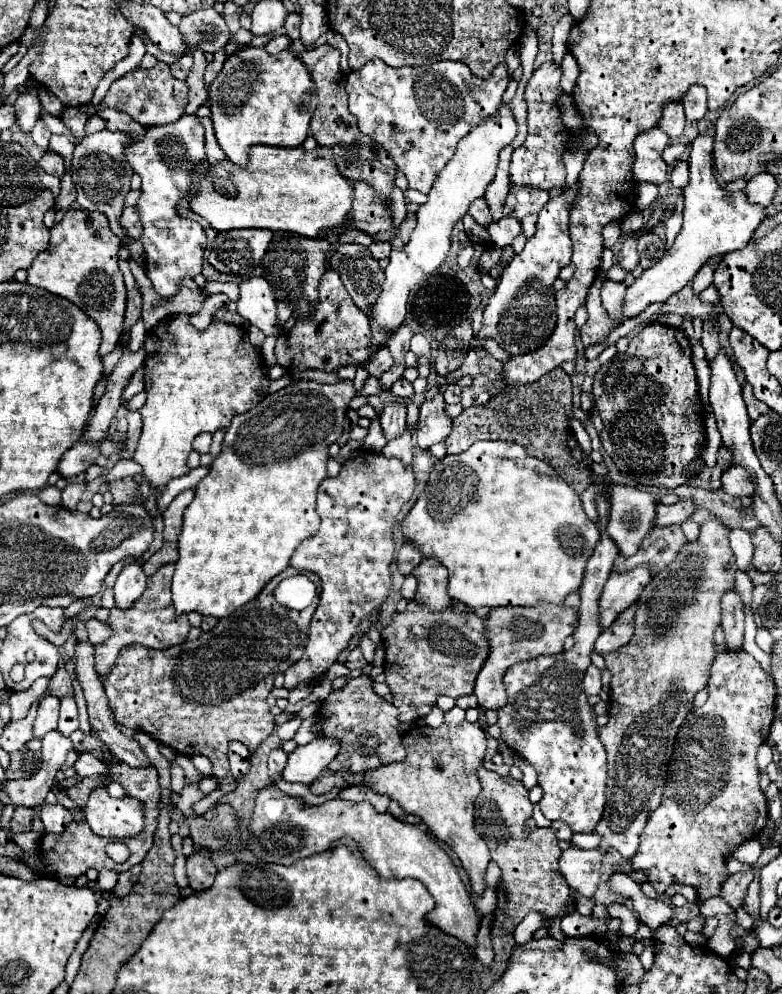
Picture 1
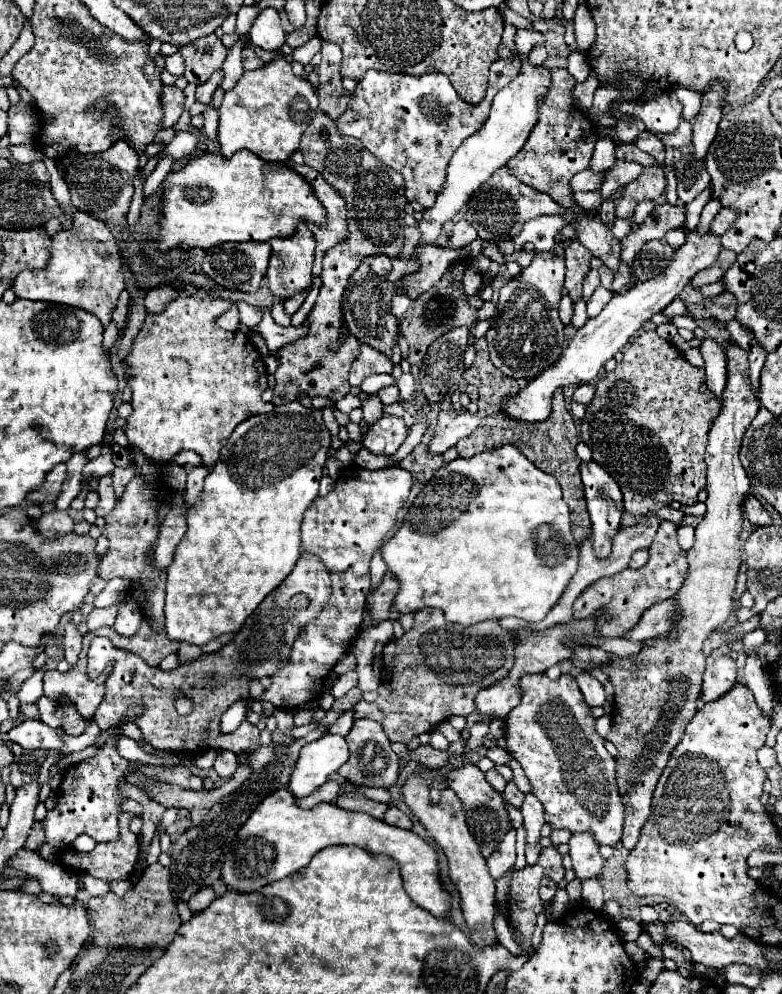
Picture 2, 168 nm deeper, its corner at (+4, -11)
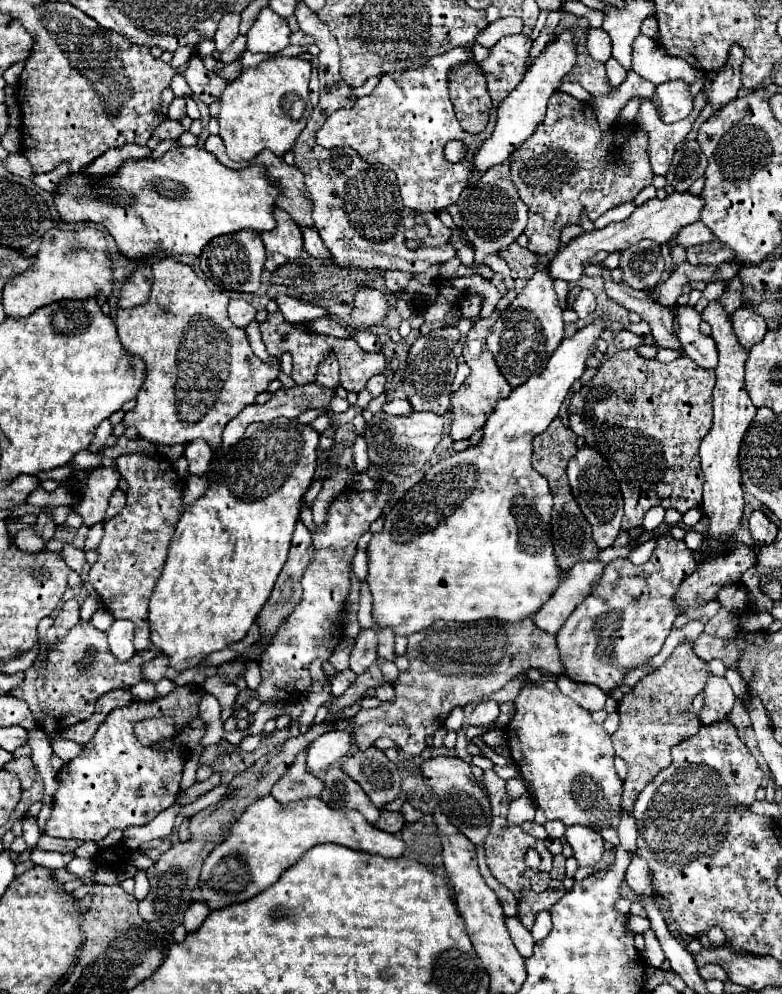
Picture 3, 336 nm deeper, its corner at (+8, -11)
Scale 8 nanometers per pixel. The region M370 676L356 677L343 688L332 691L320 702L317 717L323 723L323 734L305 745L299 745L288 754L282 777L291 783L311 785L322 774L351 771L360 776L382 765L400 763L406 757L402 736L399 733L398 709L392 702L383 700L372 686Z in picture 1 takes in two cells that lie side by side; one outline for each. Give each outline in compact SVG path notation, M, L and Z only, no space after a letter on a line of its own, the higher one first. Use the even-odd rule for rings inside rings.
M370 676L356 677L348 681L343 688L332 691L320 702L317 717L323 723L322 736L336 738L340 741L339 754L328 766L329 773L351 771L360 776L382 765L400 763L406 757L402 736L399 733L398 709L392 702L383 700L372 686Z
M316 737L305 745L297 746L288 754L282 777L291 783L311 785L322 774L327 773L328 766L339 751L340 741L336 738Z

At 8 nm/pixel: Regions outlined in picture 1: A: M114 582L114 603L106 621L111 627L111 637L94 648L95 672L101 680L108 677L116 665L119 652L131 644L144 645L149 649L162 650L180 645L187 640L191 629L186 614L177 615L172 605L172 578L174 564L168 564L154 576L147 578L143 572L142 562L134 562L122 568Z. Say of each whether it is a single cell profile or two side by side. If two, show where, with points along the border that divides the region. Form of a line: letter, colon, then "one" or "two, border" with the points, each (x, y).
A: two, border (148, 578), (145, 589), (132, 605), (126, 609), (113, 606)

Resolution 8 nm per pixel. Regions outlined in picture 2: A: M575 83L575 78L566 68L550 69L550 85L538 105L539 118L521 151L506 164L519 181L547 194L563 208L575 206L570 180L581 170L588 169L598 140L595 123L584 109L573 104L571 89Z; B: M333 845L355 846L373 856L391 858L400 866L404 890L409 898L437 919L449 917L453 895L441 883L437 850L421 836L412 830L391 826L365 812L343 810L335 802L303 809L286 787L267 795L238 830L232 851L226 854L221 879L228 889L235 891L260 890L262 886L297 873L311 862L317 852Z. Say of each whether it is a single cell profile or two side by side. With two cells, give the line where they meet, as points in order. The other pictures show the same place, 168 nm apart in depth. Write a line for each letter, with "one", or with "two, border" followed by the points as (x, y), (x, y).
A: one
B: one

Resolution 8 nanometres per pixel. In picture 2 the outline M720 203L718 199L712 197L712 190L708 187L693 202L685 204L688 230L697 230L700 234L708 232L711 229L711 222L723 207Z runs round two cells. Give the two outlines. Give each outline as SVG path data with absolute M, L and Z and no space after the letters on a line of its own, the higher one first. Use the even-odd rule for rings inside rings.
M707 188L701 192L701 194L693 200L693 202L689 202L689 204L684 205L684 209L686 211L685 220L688 220L688 230L697 230L697 225L700 221L701 212L706 205L706 203L712 197L712 190L711 188Z
M711 198L706 205L704 206L699 224L697 225L697 231L700 234L705 234L711 229L710 225L713 220L715 220L715 216L718 214L719 210L723 207L721 202L718 199Z

